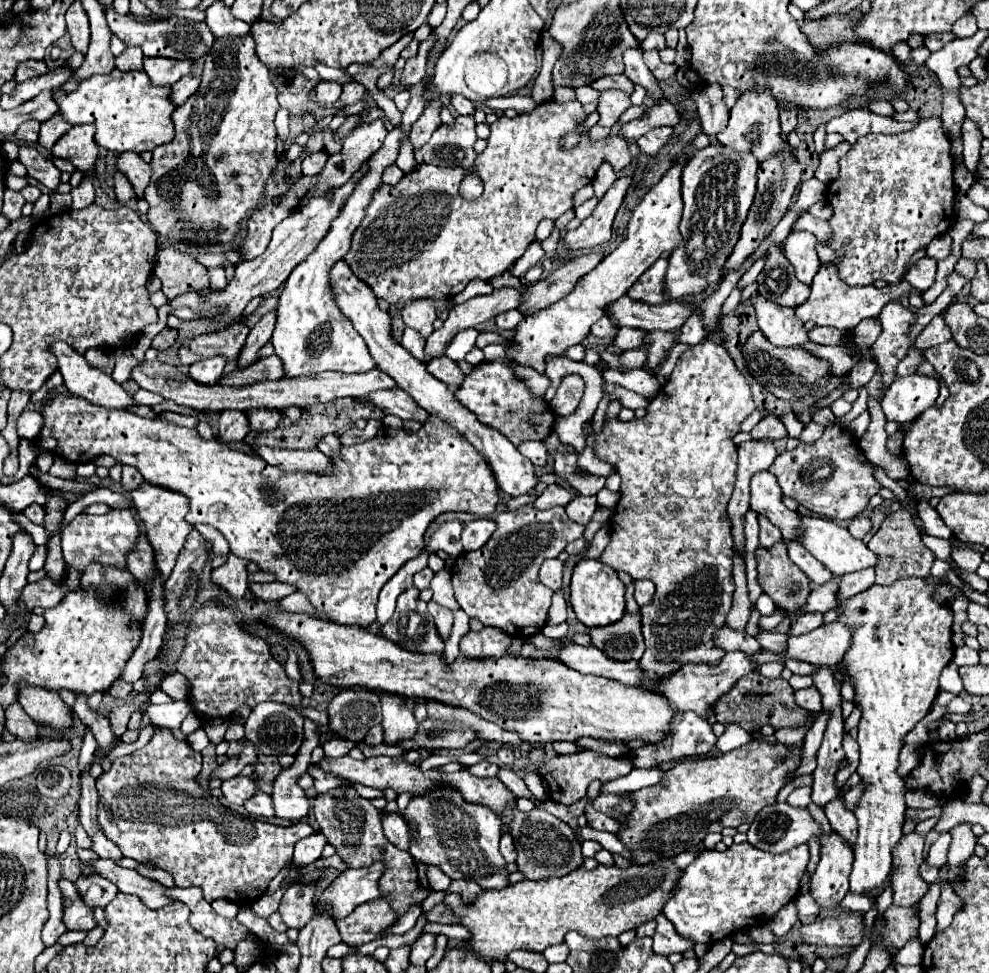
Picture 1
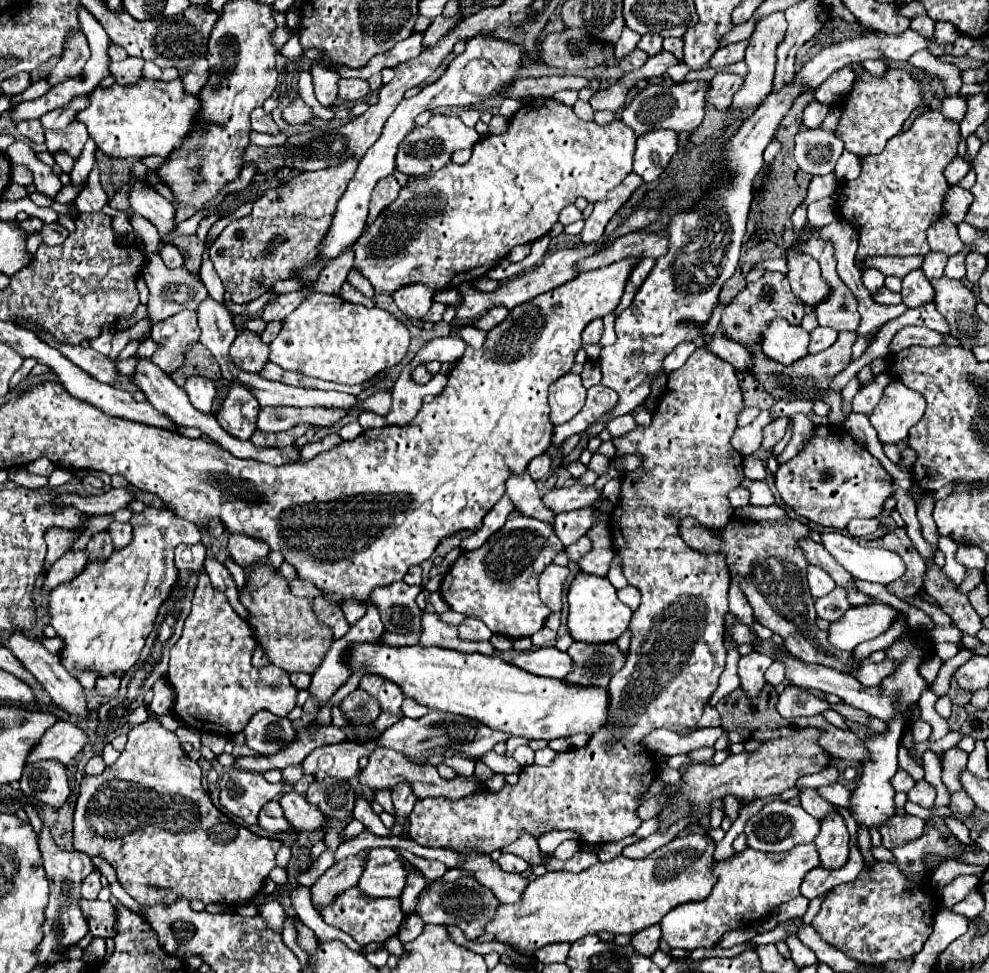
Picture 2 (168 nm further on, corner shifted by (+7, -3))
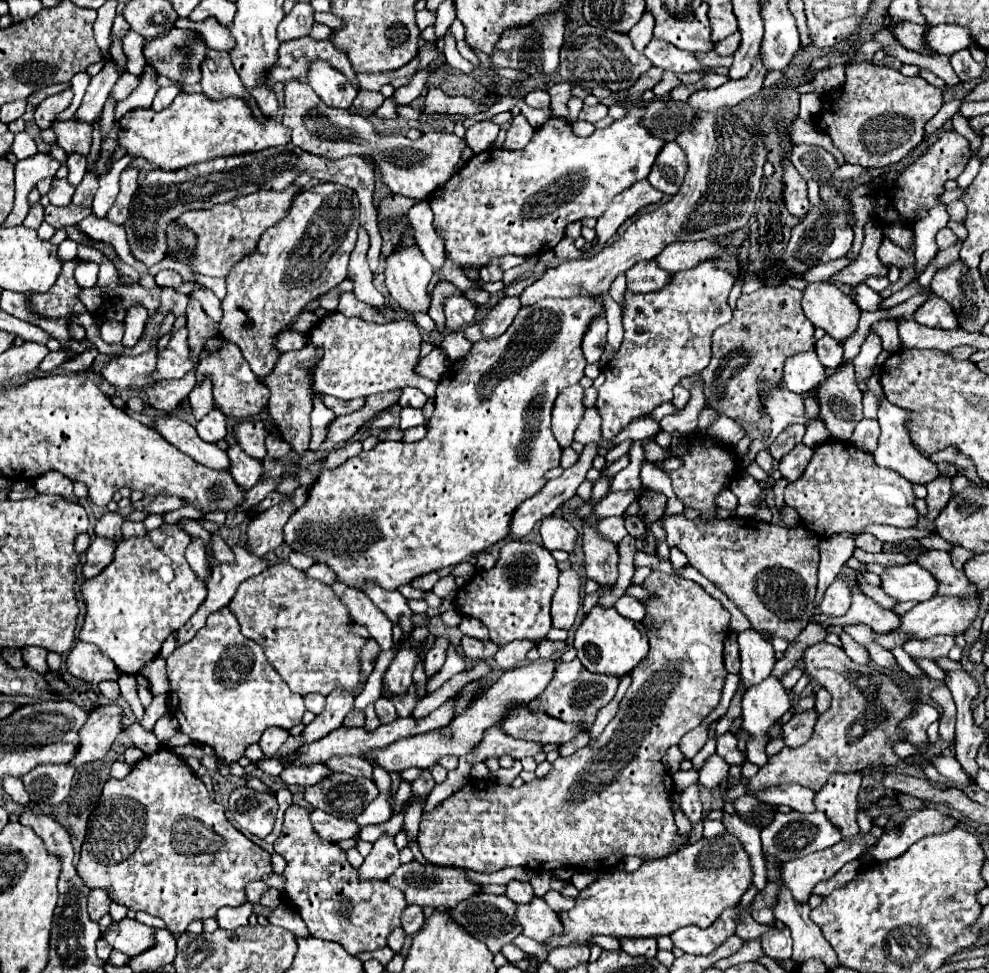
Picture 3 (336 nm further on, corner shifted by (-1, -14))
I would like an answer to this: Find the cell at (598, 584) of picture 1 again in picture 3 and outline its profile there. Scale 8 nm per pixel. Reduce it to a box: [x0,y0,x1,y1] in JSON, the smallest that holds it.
[574,606,648,678]

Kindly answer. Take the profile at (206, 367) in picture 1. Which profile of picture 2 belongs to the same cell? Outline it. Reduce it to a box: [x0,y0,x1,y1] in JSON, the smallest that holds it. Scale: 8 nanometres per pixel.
[186,377,216,413]

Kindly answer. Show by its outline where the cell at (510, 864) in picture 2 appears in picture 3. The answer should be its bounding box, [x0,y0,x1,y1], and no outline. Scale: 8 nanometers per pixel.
[506,880,534,904]

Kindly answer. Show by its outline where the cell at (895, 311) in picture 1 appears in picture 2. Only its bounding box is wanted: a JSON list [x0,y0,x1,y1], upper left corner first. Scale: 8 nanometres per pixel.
[890,327,944,353]

